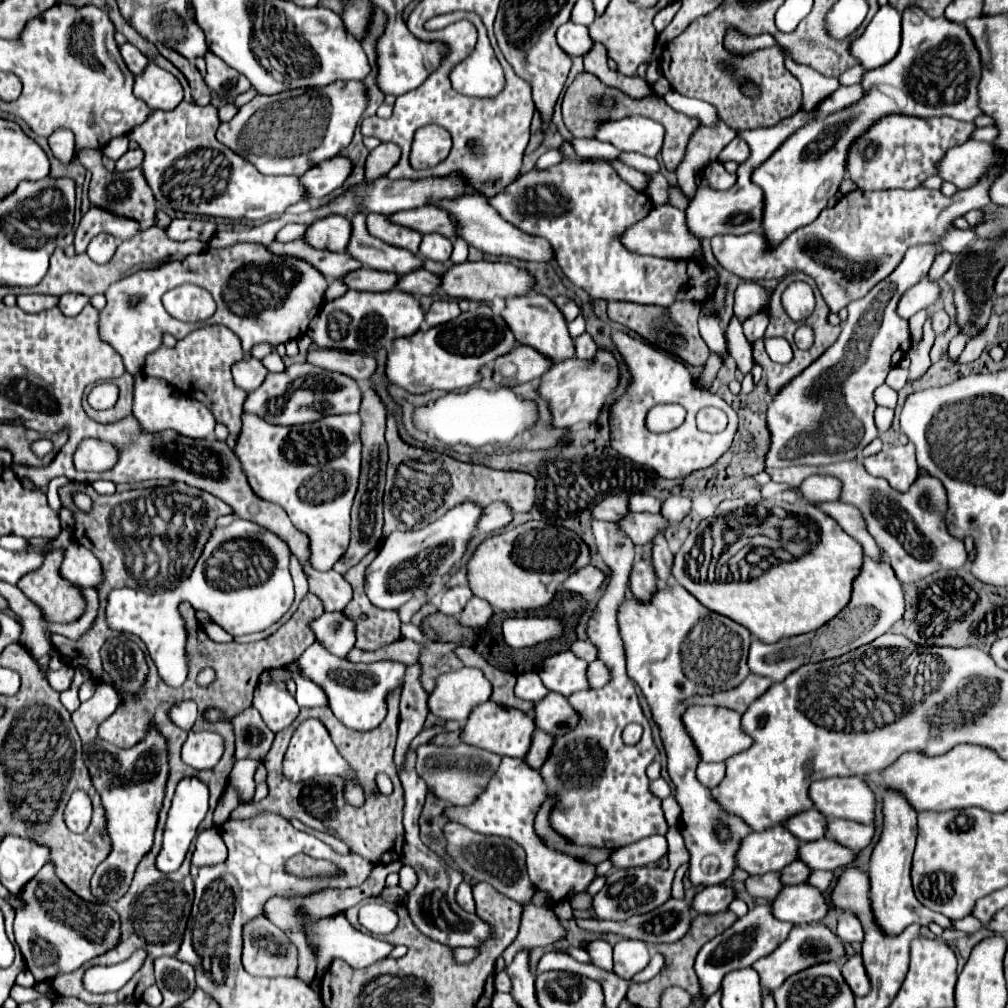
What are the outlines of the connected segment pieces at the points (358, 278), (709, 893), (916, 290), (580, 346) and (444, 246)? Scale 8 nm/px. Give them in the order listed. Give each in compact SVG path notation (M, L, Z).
M360 268L350 272L344 282L354 290L394 290L398 284L398 274L382 272L374 268Z
M724 884L708 886L696 894L696 898L692 900L692 908L700 914L716 914L728 910L734 898L736 898L736 890L732 886L724 886Z
M924 278L916 286L908 288L908 292L904 292L904 296L900 298L900 304L896 306L896 312L900 312L904 320L910 320L918 310L936 304L938 298L940 298L938 282Z
M584 332L584 334L580 334L578 338L576 338L576 356L578 358L582 358L582 360L590 360L590 358L594 358L594 354L596 354L596 342L592 340L592 336L588 334L588 332Z
M424 234L420 244L420 256L446 262L452 254L452 242L440 234Z

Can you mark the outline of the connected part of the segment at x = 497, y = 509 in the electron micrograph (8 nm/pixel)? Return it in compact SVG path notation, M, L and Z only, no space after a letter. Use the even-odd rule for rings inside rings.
M494 502L490 506L484 508L484 514L478 522L478 528L486 534L492 534L492 532L498 532L502 528L506 528L514 518L514 512L508 504L504 502Z

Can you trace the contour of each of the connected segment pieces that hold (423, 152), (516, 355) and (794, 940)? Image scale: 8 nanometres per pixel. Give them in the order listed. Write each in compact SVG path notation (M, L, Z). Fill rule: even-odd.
M424 126L416 132L412 152L410 152L410 164L416 170L432 168L440 164L452 148L452 138L448 132L440 126Z
M518 346L494 362L494 380L500 386L512 388L516 384L538 380L548 368L552 368L552 364L554 362L548 360L548 356L540 356L534 348Z
M808 924L808 926L794 926L788 940L784 940L784 944L780 944L780 948L776 948L776 952L772 952L772 956L756 960L756 964L752 964L752 968L760 974L760 986L762 988L776 990L778 986L782 986L782 982L788 976L792 976L800 970L806 970L814 964L840 962L844 956L846 956L846 946L836 936L836 932L832 932L824 924Z

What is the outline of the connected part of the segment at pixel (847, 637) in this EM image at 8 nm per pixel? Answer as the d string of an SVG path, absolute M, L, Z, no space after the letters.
M866 556L862 566L864 568L862 568L860 576L854 580L850 604L840 614L836 614L828 624L824 624L822 628L808 632L808 634L778 640L776 644L764 644L760 640L752 640L750 656L748 656L750 672L768 676L774 682L780 682L806 662L820 662L820 660L842 656L844 652L850 652L864 644L870 644L872 640L876 640L878 636L888 632L890 626L896 620L900 620L900 616L904 614L902 586L896 580L896 574L892 572L892 566L888 564L888 560L874 562L872 558Z

